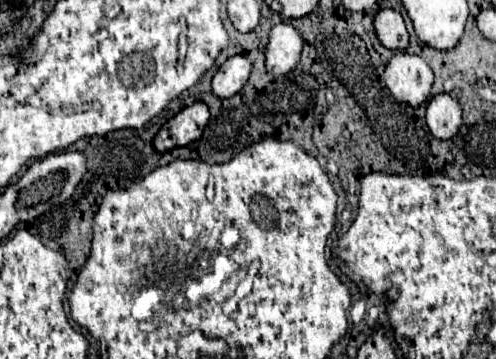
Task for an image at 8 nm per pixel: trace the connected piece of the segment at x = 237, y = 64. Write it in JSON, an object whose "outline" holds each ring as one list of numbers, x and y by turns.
{"outline":[[246,56,228,58,212,78,212,90,218,98,236,96,248,82,252,72,252,62]]}

